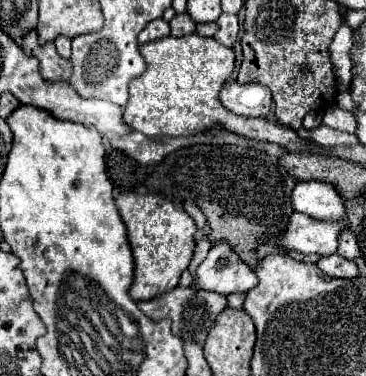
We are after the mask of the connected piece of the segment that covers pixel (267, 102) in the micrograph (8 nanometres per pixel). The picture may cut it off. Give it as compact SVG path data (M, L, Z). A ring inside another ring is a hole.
M226 84L220 92L220 102L234 114L244 118L266 118L272 108L272 94L258 84Z

